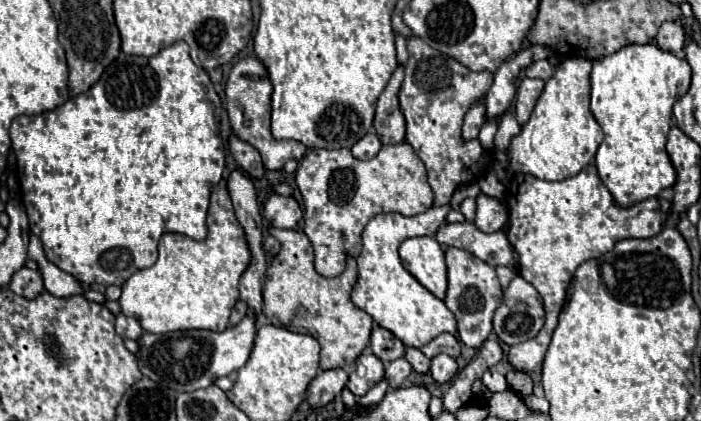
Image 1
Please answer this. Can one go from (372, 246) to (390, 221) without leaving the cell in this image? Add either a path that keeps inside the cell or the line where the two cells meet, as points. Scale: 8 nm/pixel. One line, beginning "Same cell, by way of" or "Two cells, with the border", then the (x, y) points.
Same cell, by way of (371, 237)

